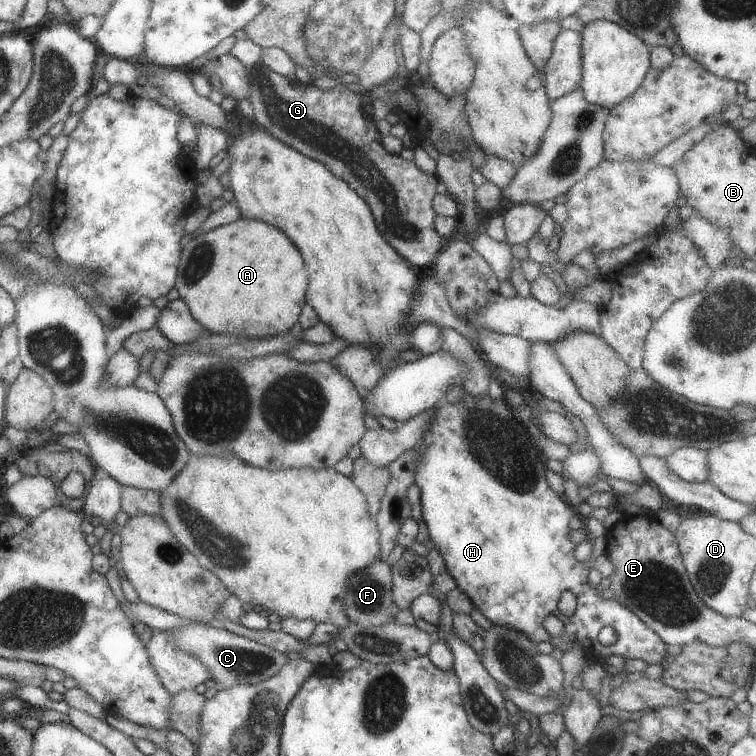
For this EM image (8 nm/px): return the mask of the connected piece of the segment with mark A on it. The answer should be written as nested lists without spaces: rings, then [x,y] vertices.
[[[237,218],[233,222],[194,234],[180,248],[174,286],[189,314],[209,333],[233,337],[273,337],[295,326],[304,305],[307,273],[299,251],[274,226],[255,219]]]

